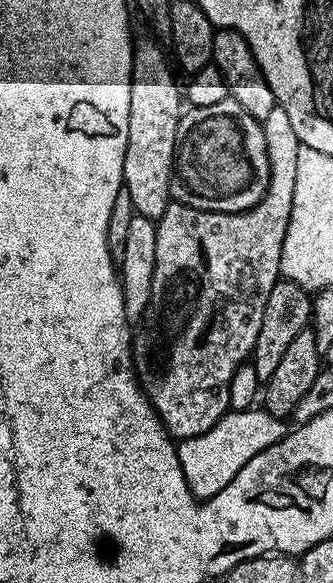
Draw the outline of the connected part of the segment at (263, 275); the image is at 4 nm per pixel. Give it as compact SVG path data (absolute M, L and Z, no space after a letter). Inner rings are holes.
M275 107L271 115L263 122L265 126L265 142L269 152L269 185L265 189L263 199L254 209L248 209L246 213L207 213L203 209L192 209L190 205L169 203L164 206L161 218L156 218L157 234L155 235L155 259L153 260L153 274L151 275L151 287L147 294L149 302L145 305L145 318L141 321L141 330L134 332L131 337L131 365L135 370L135 376L149 402L153 406L153 412L161 419L161 424L174 439L194 437L203 431L207 431L216 421L230 412L229 384L238 369L250 360L255 339L259 339L259 327L263 327L263 311L267 307L267 295L271 295L271 287L279 279L281 271L281 252L283 251L283 239L291 219L291 207L295 199L295 176L298 166L298 155L301 144L295 131L291 127L291 119L287 119L287 111Z

